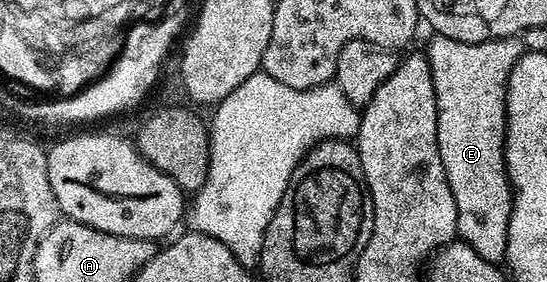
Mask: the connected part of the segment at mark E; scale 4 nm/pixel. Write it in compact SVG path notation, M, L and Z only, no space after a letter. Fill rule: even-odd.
M434 34L424 47L436 92L436 144L456 200L457 237L484 260L495 264L506 257L508 220L514 189L506 171L506 85L510 70L524 53L521 37L490 42L461 42Z

